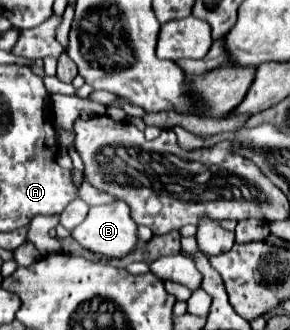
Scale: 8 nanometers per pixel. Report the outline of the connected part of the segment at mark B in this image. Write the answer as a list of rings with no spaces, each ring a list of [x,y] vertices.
[[[113,201],[109,205],[91,207],[87,219],[81,225],[77,225],[77,229],[73,229],[71,235],[85,249],[89,249],[93,253],[107,255],[107,257],[115,257],[115,259],[129,255],[131,251],[135,251],[141,245],[139,235],[137,235],[137,223],[131,219],[131,211],[123,201]]]

